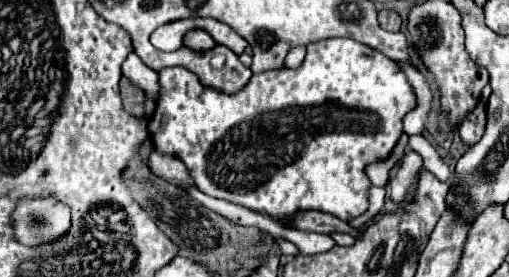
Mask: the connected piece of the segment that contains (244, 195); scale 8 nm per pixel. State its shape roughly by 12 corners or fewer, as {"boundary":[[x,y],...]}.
{"boundary":[[353,39],[233,95],[159,71],[147,131],[209,197],[369,205],[415,93]]}

